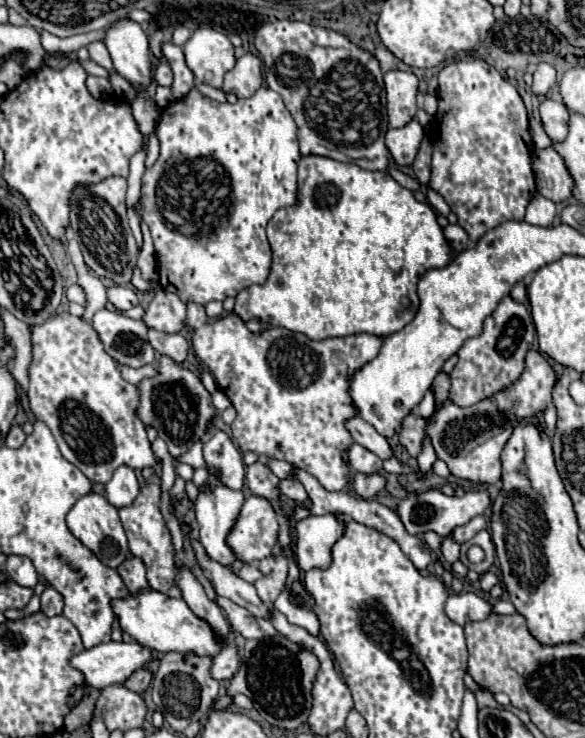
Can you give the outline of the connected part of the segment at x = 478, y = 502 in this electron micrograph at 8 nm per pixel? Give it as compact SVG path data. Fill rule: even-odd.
M428 490L424 494L410 494L398 504L398 516L404 524L404 528L410 534L424 534L426 530L434 530L440 536L450 534L456 526L462 526L470 522L474 516L484 514L490 508L490 492L488 490L476 490L466 492L464 496L446 496L440 490Z

